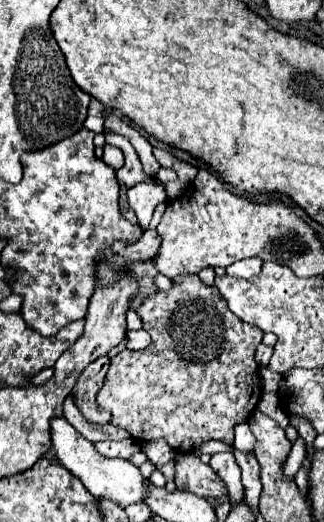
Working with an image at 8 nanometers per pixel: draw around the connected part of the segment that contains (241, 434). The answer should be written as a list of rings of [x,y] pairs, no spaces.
[[[247,422],[235,424],[235,428],[233,428],[233,434],[235,434],[233,448],[237,448],[237,450],[243,450],[243,452],[251,452],[251,450],[253,450],[253,438],[251,438],[251,432],[249,432],[249,426],[247,426]]]

